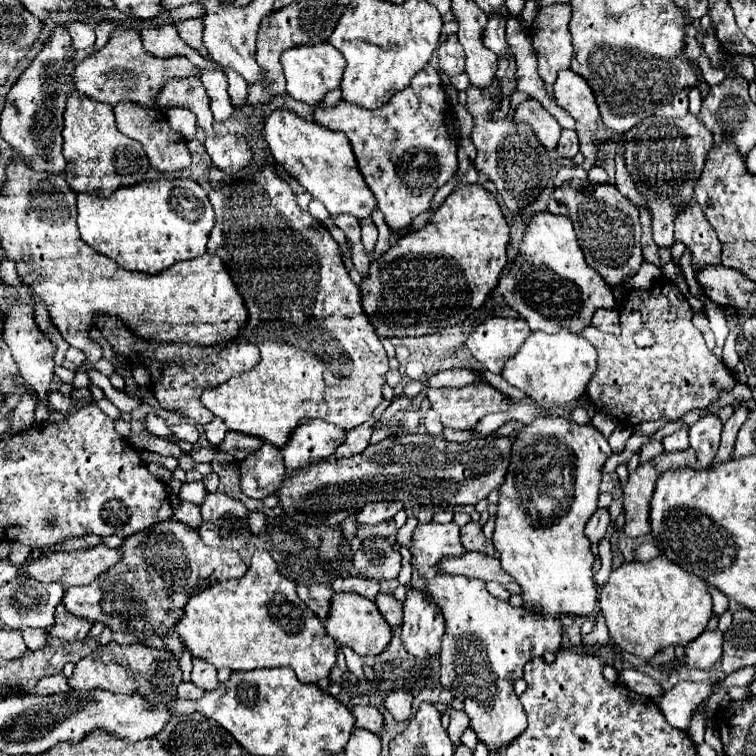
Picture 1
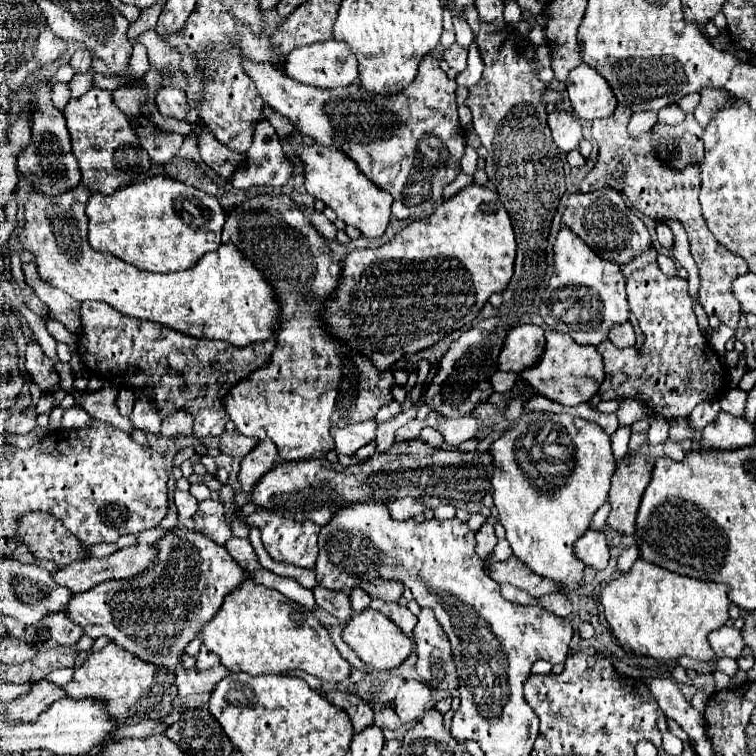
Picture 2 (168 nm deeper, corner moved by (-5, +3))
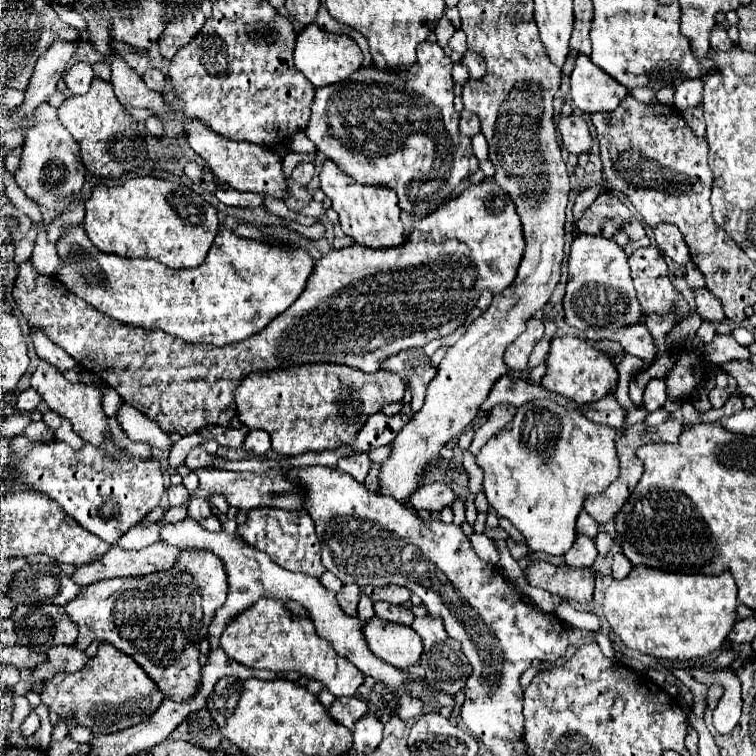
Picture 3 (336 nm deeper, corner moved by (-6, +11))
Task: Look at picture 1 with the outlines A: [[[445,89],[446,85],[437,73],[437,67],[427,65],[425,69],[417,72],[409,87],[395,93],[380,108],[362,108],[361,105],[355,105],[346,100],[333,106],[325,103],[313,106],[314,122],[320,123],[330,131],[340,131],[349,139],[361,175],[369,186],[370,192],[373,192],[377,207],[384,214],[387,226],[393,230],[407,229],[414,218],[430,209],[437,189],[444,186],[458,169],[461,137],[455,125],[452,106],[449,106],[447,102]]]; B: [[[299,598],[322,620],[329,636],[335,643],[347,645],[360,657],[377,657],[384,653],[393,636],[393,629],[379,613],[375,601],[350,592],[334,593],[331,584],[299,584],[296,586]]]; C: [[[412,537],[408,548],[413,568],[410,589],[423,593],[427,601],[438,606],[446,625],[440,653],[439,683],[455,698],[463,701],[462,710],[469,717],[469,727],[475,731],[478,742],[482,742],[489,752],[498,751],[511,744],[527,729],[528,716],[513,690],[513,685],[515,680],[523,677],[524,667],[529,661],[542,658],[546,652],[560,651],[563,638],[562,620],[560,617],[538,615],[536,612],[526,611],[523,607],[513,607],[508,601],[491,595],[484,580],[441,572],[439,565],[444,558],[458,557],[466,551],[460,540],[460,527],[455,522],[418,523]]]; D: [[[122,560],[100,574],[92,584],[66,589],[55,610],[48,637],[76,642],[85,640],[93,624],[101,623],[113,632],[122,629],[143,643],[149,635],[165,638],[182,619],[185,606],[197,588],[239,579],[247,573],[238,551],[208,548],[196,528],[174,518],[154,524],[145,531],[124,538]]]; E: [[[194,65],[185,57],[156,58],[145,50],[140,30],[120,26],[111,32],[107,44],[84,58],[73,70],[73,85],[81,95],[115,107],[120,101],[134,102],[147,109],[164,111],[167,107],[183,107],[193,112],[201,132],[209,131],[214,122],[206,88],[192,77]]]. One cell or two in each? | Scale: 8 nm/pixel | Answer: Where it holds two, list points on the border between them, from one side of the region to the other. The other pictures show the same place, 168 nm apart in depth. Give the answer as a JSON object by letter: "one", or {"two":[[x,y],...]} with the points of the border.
{"A":"one","B":{"two":[[334,593],[330,599],[328,613],[323,621]]},"C":"one","D":{"two":[[62,602],[62,605],[72,615],[87,619],[93,623]]},"E":{"two":[[191,77],[171,77],[167,80],[154,98],[155,107]]}}

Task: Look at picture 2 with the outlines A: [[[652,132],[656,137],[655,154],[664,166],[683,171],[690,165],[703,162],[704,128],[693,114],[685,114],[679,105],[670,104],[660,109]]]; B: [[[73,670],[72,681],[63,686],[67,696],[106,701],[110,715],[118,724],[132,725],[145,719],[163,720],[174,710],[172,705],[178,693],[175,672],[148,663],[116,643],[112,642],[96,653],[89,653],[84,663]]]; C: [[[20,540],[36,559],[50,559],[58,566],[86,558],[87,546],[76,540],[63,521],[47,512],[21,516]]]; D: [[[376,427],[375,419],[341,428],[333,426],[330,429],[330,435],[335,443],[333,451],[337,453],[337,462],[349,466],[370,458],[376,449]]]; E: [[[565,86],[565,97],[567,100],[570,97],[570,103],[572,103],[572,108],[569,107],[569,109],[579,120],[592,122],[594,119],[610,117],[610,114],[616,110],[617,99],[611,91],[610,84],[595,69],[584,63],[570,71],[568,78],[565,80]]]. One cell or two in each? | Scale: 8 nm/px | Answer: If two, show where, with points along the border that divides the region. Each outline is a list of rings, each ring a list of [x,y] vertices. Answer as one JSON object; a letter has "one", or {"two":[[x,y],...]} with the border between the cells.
{"A":{"two":[[687,114],[679,123],[666,124],[657,122]]},"B":"one","C":"one","D":{"two":[[374,441],[367,442],[350,454],[337,454]]},"E":"one"}

